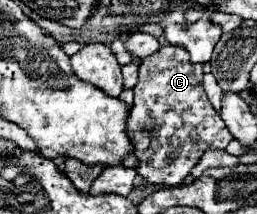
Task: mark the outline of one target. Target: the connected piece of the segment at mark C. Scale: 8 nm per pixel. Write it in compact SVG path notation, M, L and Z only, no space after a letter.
M167 43L159 47L159 51L151 55L151 59L143 59L139 67L139 81L133 87L133 91L135 91L135 101L127 119L127 131L135 143L135 155L139 159L137 171L149 183L169 185L169 187L181 185L183 179L191 173L195 163L201 159L201 155L209 147L225 149L229 141L233 139L227 125L223 123L219 113L213 109L209 97L203 91L203 65L193 65L183 47Z

